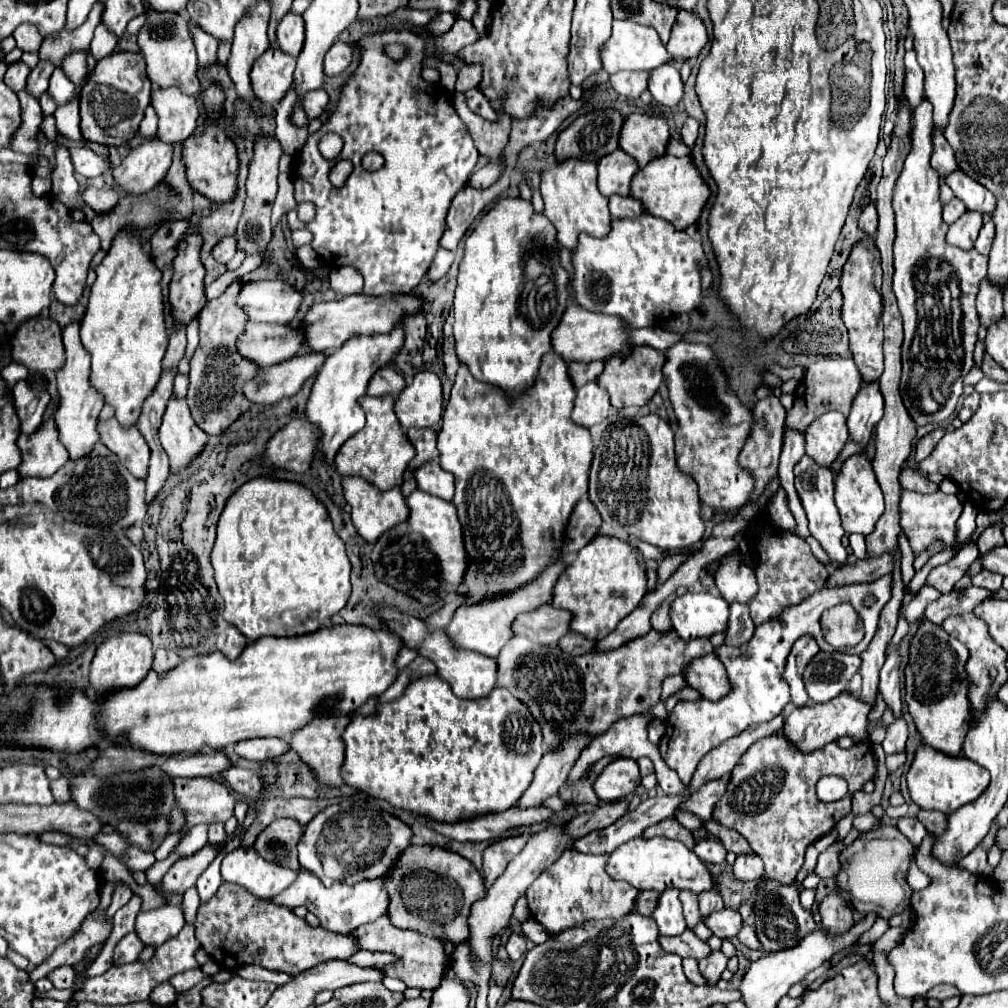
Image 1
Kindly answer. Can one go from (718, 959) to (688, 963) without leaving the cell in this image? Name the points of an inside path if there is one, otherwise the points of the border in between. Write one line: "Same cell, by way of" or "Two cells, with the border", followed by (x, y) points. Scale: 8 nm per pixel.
Two cells, with the border (698, 960), (699, 970), (702, 972), (703, 976), (708, 980), (708, 985)

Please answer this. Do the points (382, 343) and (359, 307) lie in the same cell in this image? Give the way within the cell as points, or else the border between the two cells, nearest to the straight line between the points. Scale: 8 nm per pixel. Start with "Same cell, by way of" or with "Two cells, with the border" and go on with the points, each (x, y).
Two cells, with the border (327, 354), (341, 348), (351, 336), (357, 334), (368, 336), (371, 334), (390, 333), (397, 325), (397, 322), (403, 318)

